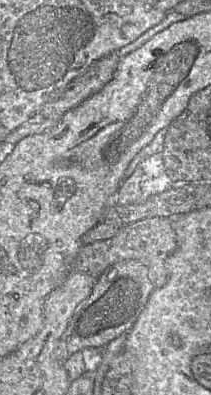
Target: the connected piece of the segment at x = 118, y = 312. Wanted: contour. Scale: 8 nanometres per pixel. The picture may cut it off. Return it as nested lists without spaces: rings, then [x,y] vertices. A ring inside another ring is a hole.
[[[123,260],[109,266],[97,279],[91,294],[75,309],[62,336],[68,357],[90,347],[105,347],[118,336],[127,333],[134,326],[156,286],[149,277],[149,268],[137,260]]]

